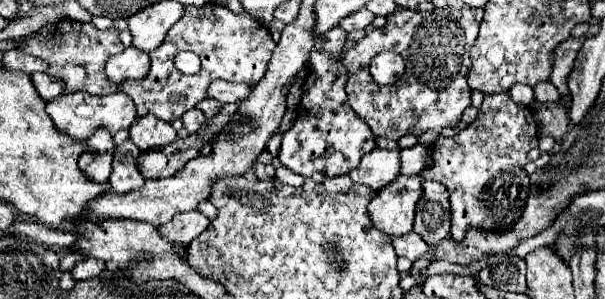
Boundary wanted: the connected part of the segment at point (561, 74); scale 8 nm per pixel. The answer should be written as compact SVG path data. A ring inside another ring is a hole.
M584 35L582 37L570 37L566 39L564 43L560 43L556 47L556 53L554 53L554 67L552 67L552 75L550 75L550 83L560 91L560 95L568 95L568 75L572 71L572 65L574 65L574 59L576 59L576 53L580 51L582 43L584 43Z

